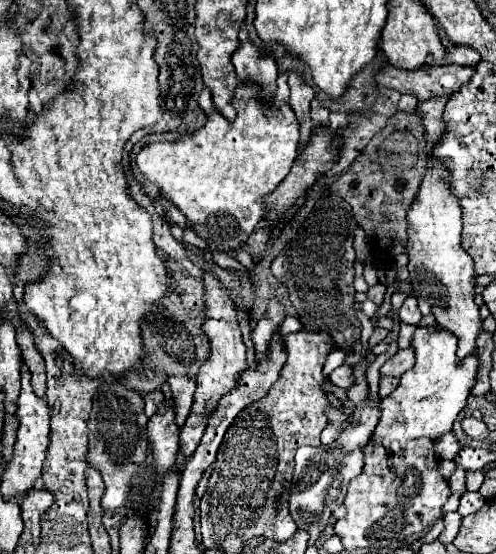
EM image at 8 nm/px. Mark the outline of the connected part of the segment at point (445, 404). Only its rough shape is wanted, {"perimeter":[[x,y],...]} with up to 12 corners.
{"perimeter":[[417,328],[417,358],[379,402],[371,438],[401,446],[451,432],[477,356],[457,338]]}

